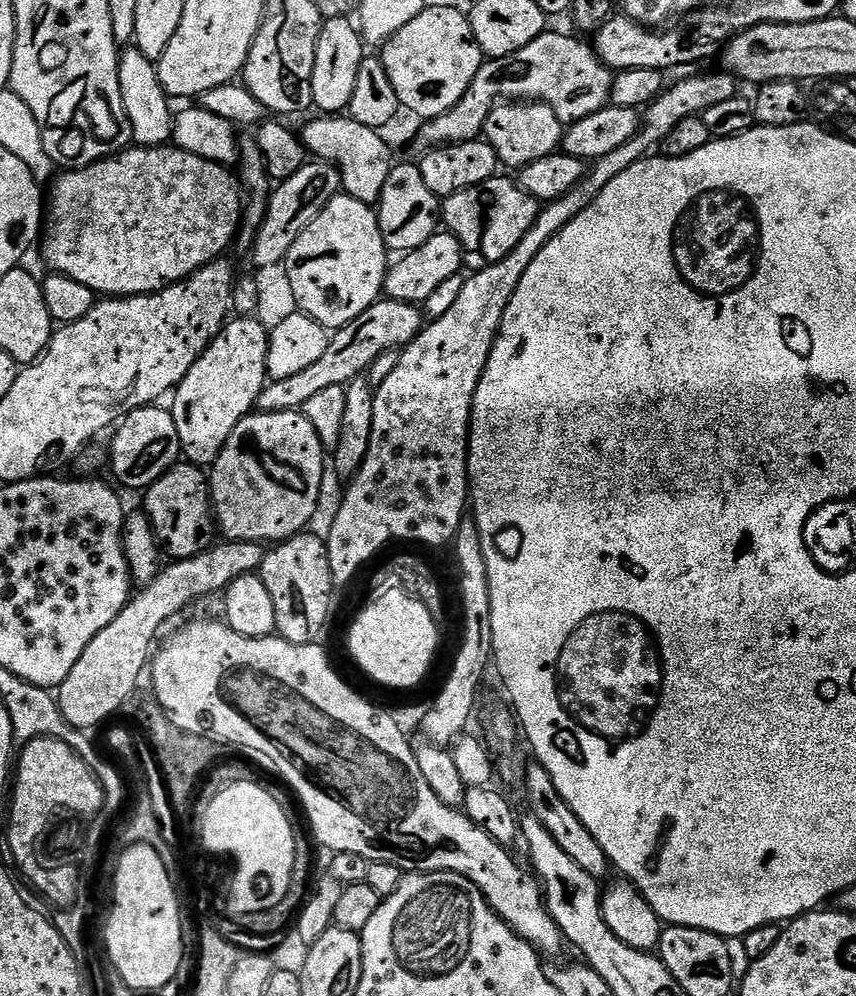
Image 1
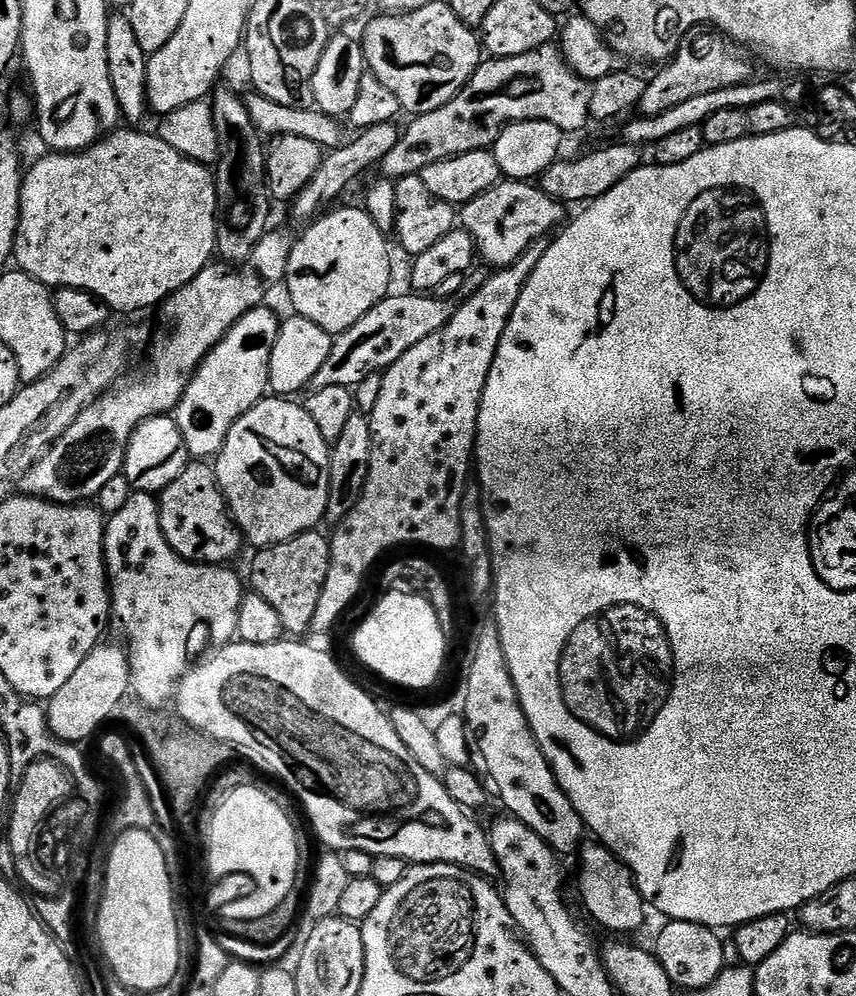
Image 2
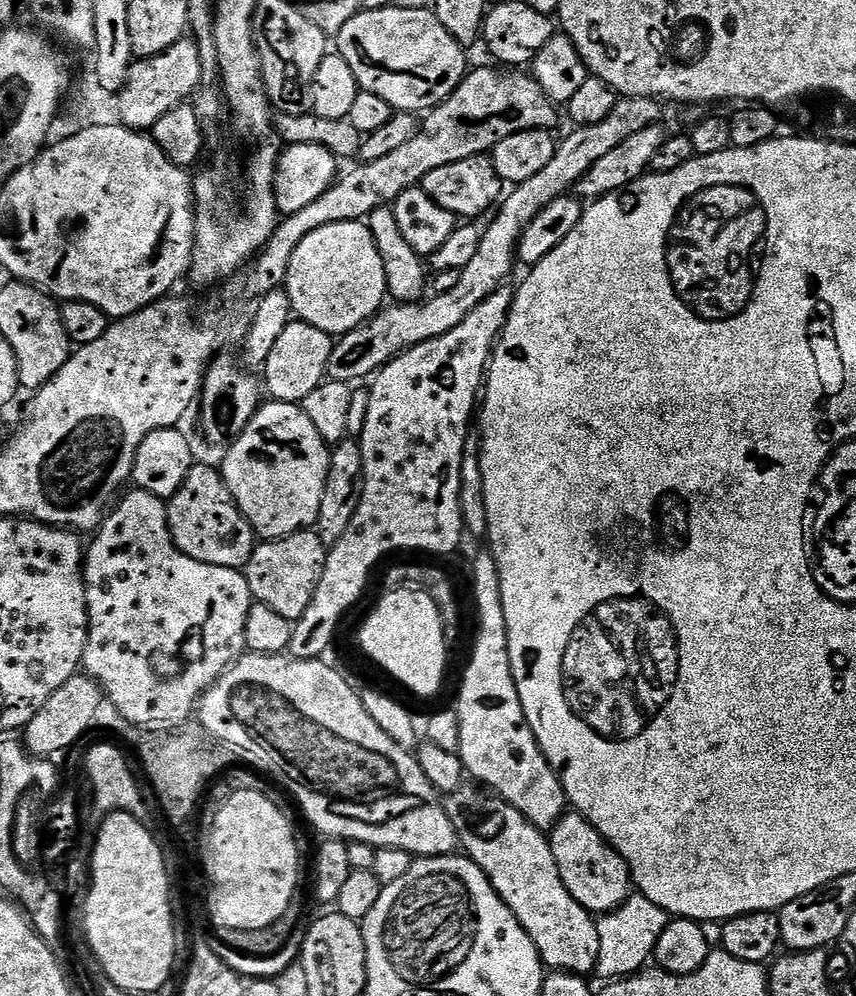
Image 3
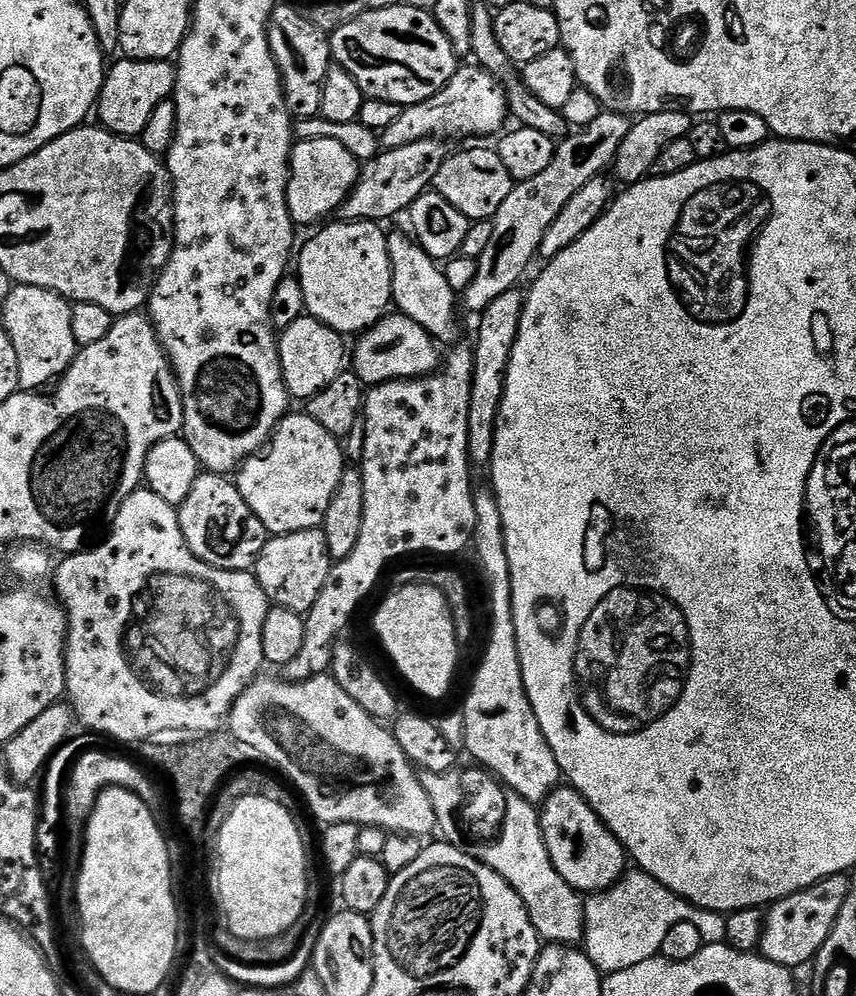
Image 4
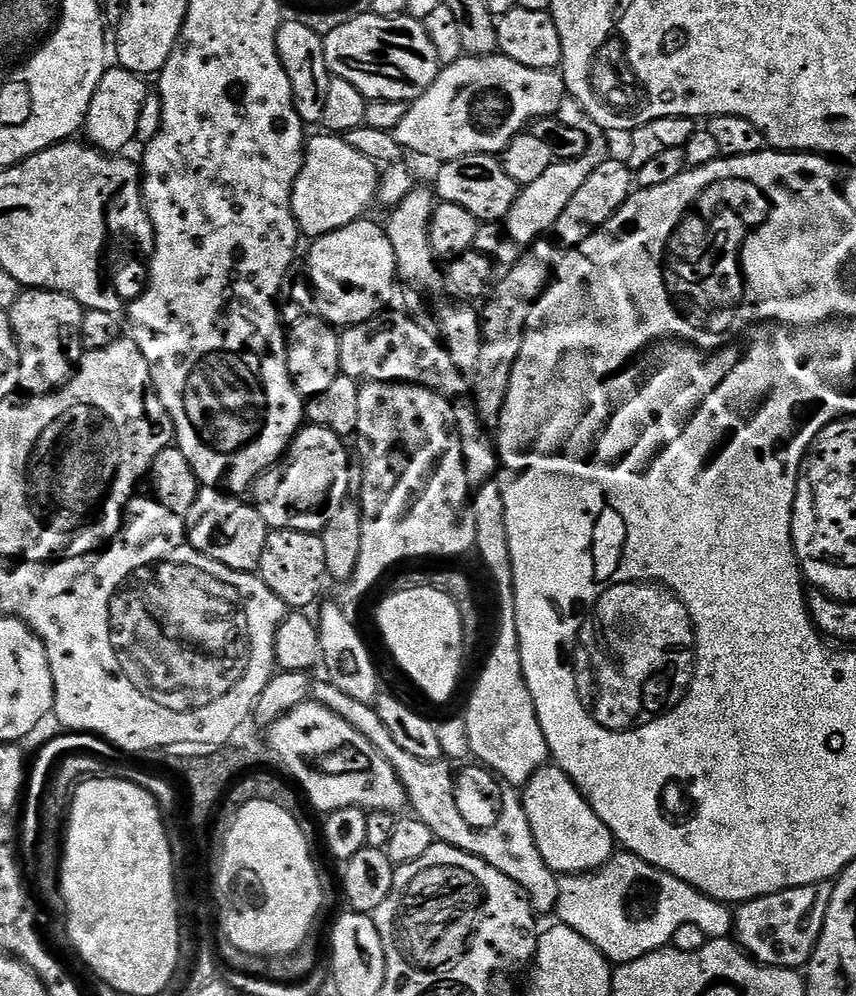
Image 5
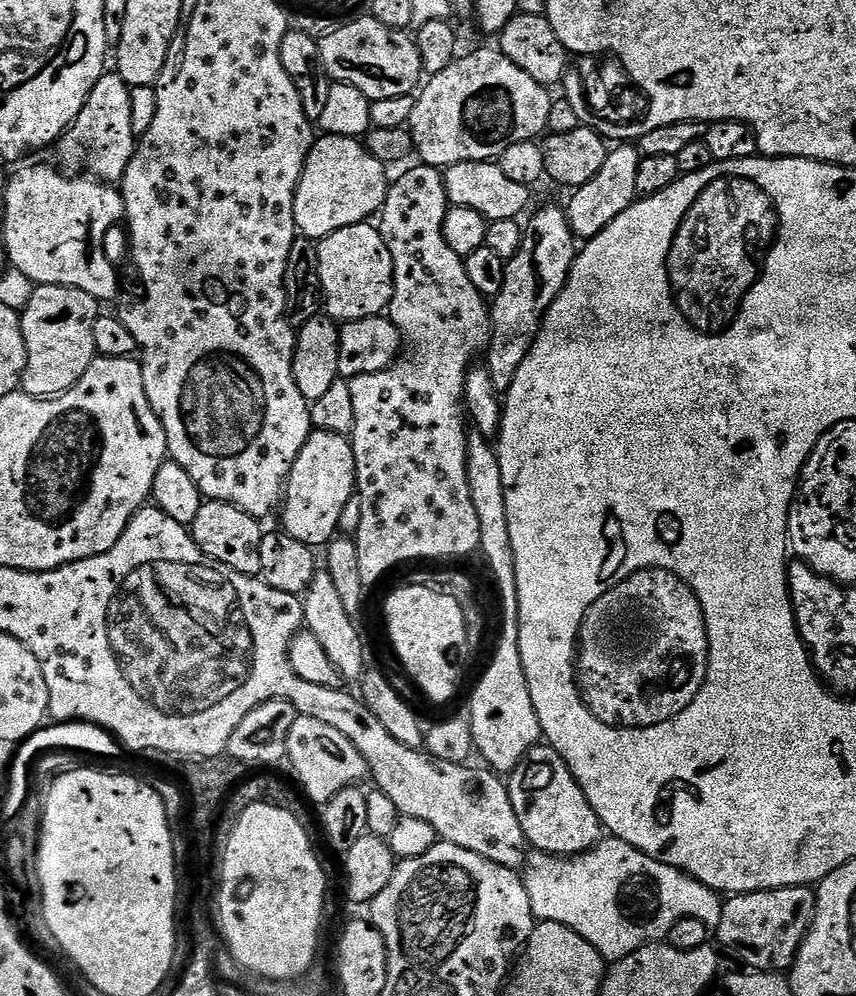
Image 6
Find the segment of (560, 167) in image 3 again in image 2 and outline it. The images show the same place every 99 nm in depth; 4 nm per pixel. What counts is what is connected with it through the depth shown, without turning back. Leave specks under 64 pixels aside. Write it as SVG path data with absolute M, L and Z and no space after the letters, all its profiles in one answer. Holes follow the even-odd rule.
M719 39L710 41L708 48L700 48L697 52L681 47L672 59L661 67L664 69L653 80L649 79L645 83L638 105L639 115L641 117L660 115L700 94L708 94L726 87L736 87L751 81L754 74L752 74L752 64L748 61L749 53L727 39ZM389 294L379 300L350 330L339 333L332 341L330 355L322 362L322 370L314 374L311 387L358 385L371 372L383 373L406 350L418 346L422 338L430 338L442 330L456 315L457 301L452 298L437 298L432 294L411 294L412 296L395 296Z

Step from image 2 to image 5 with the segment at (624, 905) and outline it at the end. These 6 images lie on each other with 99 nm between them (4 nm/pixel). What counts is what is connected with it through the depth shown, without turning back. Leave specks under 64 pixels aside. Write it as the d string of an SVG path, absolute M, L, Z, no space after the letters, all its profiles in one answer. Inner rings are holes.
M555 766L539 768L522 788L522 799L538 854L557 874L594 872L608 863L618 845L611 830L598 818L590 802L566 773Z

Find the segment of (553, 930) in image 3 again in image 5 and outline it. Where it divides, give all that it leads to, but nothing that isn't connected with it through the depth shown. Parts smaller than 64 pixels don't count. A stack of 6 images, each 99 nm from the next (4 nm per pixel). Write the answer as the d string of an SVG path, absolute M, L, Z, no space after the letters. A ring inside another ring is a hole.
M327 682L313 683L310 696L313 701L316 699L322 707L329 708L336 715L333 717L354 726L354 730L358 730L358 734L362 734L366 738L366 742L370 742L370 746L374 746L378 750L378 754L382 754L382 758L386 758L386 762L390 762L394 766L394 770L408 795L411 811L422 822L426 822L426 826L430 826L437 841L468 852L479 860L484 860L490 866L494 866L502 874L509 876L524 891L529 904L537 913L551 913L555 909L560 889L557 873L549 870L542 854L538 854L538 846L534 842L534 834L530 830L530 822L526 818L521 793L513 785L500 779L499 776L483 766L468 768L464 772L465 765L452 759L423 760L422 758L414 758L414 754L402 750L402 746L398 746L398 742L394 742L390 730L386 730L382 718L378 718L372 704L358 702L358 698L350 698L350 694L342 694L342 690L338 690L338 686Z

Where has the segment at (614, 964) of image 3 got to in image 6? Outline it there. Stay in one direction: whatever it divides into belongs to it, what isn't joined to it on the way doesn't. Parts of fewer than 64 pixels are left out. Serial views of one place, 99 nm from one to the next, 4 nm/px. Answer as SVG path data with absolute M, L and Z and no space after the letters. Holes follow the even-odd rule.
M602 838L589 852L577 856L549 856L533 851L522 869L522 879L537 921L558 922L574 934L586 938L605 961L615 962L645 948L649 942L660 942L668 937L674 922L682 918L698 918L710 930L715 930L722 918L721 893L698 882L680 868L658 862L642 854L634 846L615 838Z

